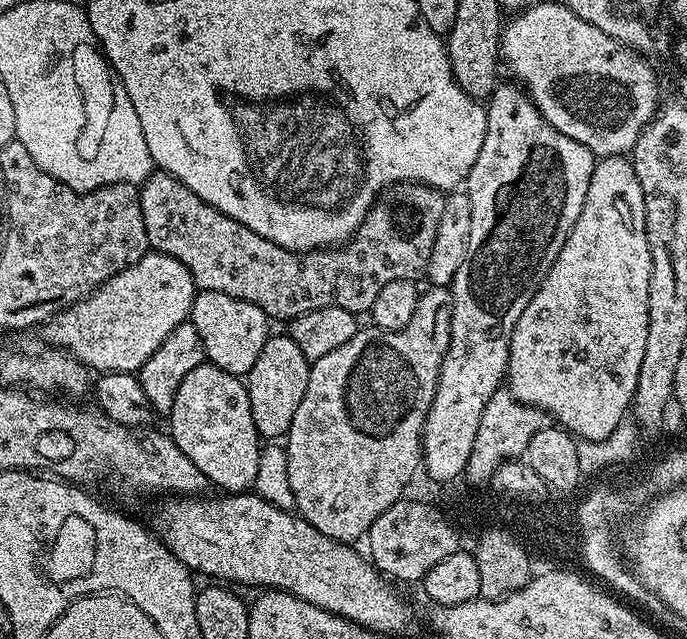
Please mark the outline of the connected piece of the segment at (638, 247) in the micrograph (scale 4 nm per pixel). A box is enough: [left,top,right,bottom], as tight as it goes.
[506,155,650,440]

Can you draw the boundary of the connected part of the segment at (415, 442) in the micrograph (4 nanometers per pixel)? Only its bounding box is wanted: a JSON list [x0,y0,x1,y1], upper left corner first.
[286,286,452,544]

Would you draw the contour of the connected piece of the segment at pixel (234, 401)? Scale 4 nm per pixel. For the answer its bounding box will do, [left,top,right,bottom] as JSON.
[170,362,262,493]

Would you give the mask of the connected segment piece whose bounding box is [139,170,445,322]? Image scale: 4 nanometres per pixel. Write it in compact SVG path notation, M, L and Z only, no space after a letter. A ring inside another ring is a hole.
M153 171L139 185L142 222L146 222L148 247L153 252L164 252L170 258L178 258L194 278L197 289L218 294L230 294L230 298L242 298L258 306L273 321L287 322L296 316L310 314L310 310L322 310L326 306L338 306L357 314L367 313L378 298L378 290L386 282L395 280L415 281L428 271L428 263L434 250L434 238L438 234L438 221L442 218L445 193L429 184L405 182L395 185L396 200L377 203L360 223L351 240L334 248L315 248L313 252L291 252L242 226L234 218L222 214L214 206L202 202L194 190L190 190L169 172Z

